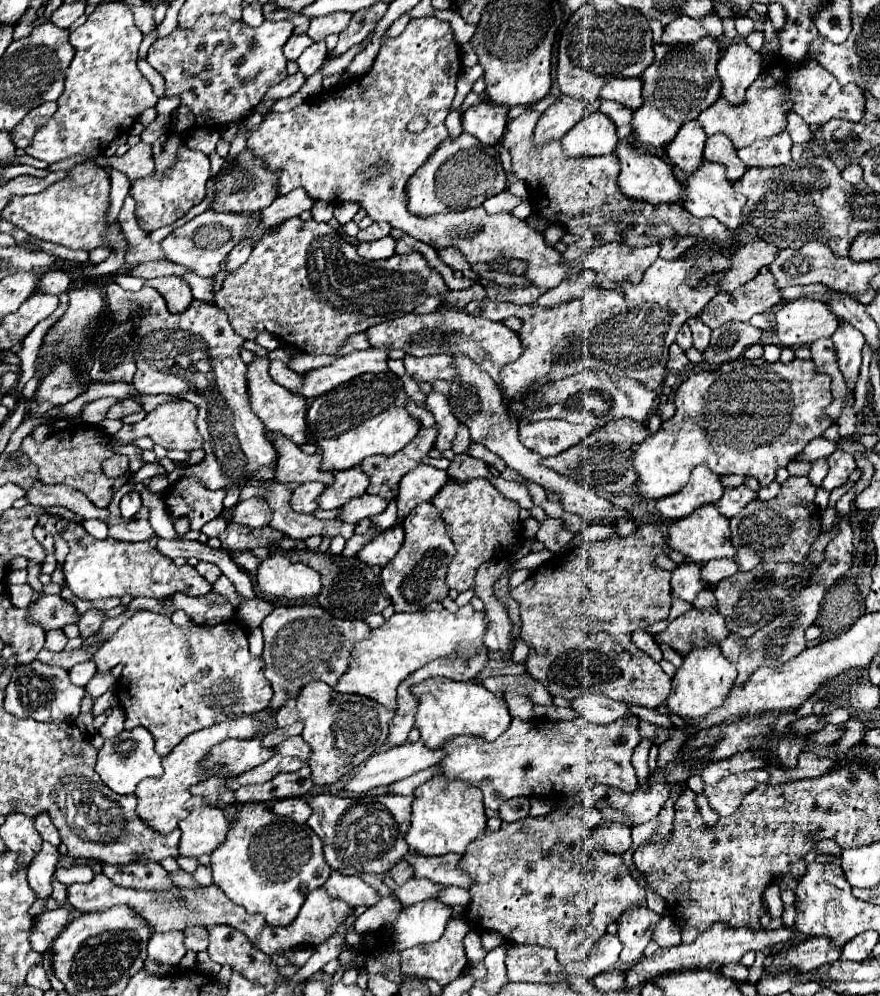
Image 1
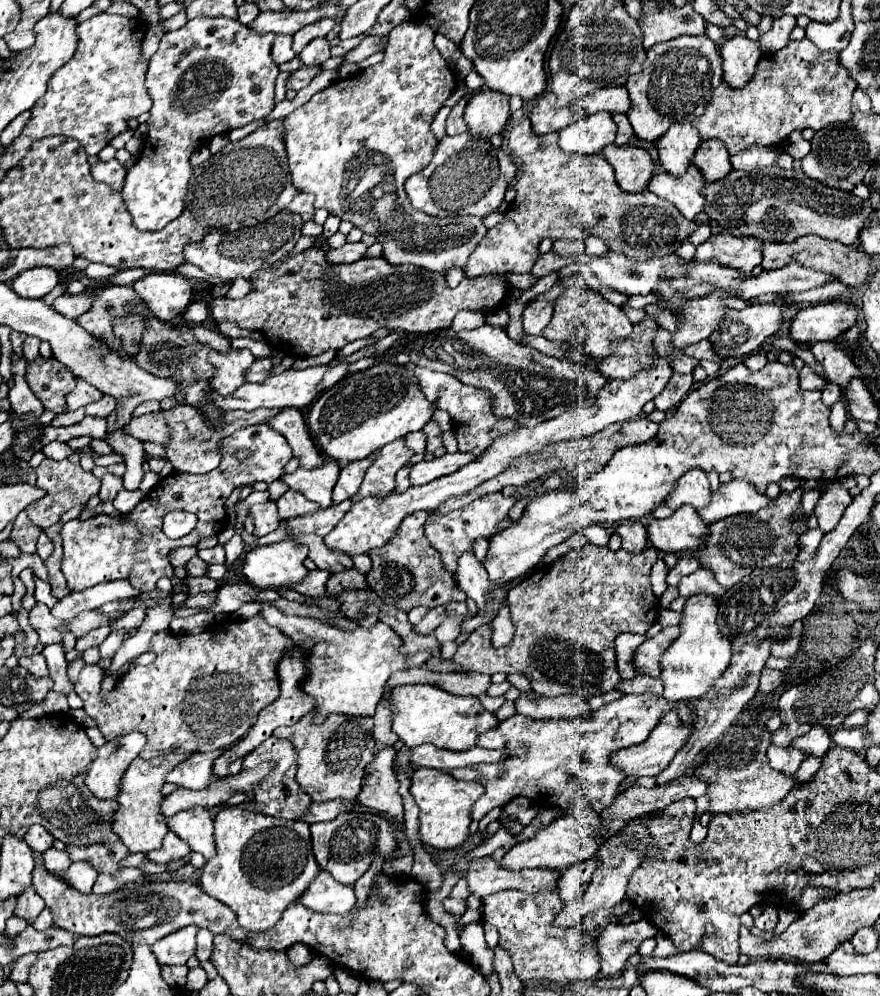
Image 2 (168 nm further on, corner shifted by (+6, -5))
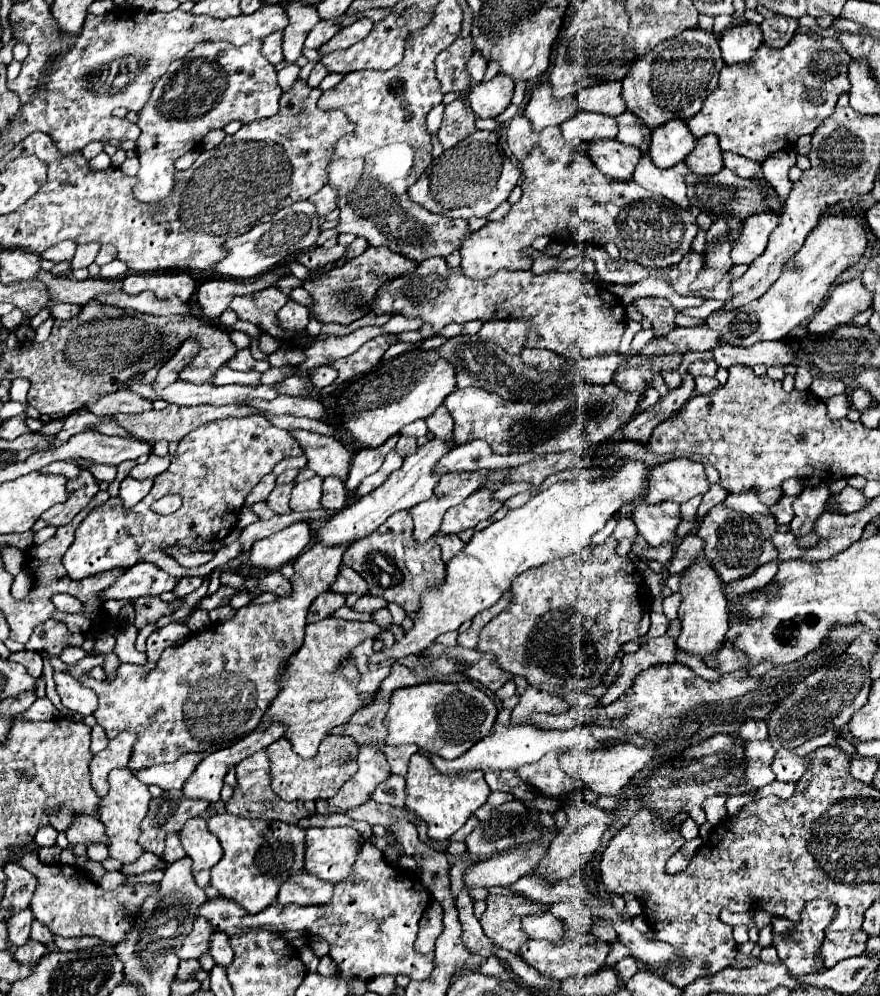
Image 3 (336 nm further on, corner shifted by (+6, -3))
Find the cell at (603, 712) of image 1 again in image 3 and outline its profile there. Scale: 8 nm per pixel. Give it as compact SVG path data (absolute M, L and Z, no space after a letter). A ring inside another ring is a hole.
M532 685L524 689L520 695L518 705L512 709L512 723L526 723L532 713L550 713L550 715L560 715L568 709L568 703L556 695L536 691Z

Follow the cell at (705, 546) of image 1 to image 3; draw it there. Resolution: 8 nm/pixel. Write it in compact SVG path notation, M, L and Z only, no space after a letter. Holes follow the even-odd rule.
M664 501L660 505L648 505L640 503L632 511L632 521L638 527L638 533L648 541L648 545L658 547L662 543L674 543L678 539L678 525L682 521L680 517L680 505L674 501Z

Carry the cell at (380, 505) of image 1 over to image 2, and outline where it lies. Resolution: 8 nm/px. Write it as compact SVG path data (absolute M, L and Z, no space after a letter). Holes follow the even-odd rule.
M344 501L344 503L332 505L328 509L318 509L308 515L290 517L290 519L286 519L288 533L290 533L290 537L302 535L302 533L314 533L318 537L324 537L336 527L336 523L344 517L344 513L350 511L350 505L352 505L350 501Z

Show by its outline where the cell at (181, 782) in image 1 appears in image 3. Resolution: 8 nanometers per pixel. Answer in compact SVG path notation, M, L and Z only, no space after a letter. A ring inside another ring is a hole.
M130 767L112 769L112 773L108 775L108 783L110 783L110 791L100 801L100 821L106 825L106 833L110 837L110 843L108 843L110 857L122 863L134 863L144 853L144 849L140 849L140 843L138 843L140 821L148 813L152 795L148 791L148 785L144 785Z

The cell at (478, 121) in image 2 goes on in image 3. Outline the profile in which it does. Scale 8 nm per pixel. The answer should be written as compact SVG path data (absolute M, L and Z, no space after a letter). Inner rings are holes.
M496 75L488 83L478 83L476 87L470 89L468 101L476 117L488 119L488 117L498 117L512 99L514 93L514 83L506 75Z

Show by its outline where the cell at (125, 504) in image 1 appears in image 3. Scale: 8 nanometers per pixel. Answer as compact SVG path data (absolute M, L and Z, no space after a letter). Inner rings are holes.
M126 477L120 483L120 499L122 499L124 507L134 507L140 499L144 499L148 495L150 487L152 487L152 481L150 479L136 481L132 477Z

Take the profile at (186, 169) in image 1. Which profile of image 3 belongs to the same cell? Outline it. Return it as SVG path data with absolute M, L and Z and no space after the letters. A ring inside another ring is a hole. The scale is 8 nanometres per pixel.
M254 39L242 47L236 47L228 41L200 41L186 57L170 63L168 71L154 85L150 101L138 113L140 115L138 127L142 129L136 141L140 171L136 175L138 185L134 187L134 197L138 201L142 203L164 201L174 189L174 173L176 173L174 161L184 153L188 153L190 149L194 149L206 137L206 133L214 129L224 129L230 121L250 123L256 119L266 119L276 115L282 89L276 81L274 65L264 55L260 55L260 45L262 39Z

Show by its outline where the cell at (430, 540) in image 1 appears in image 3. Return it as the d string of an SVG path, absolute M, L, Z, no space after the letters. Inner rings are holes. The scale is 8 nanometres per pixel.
M398 511L388 517L374 533L350 545L350 549L344 553L344 563L360 573L364 581L368 581L370 595L384 597L388 603L398 603L408 613L420 609L420 597L424 589L442 585L446 577L436 537L428 539L426 543L418 543L412 537L412 529L414 525L410 511Z

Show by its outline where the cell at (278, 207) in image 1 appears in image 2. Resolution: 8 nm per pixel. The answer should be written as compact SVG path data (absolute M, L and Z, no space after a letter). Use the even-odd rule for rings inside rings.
M300 193L286 209L302 215L304 221L310 221L314 217L314 195L312 193Z

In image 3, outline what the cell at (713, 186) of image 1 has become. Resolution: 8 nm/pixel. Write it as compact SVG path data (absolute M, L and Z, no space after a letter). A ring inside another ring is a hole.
M642 155L632 179L642 185L644 189L648 189L650 193L658 193L666 199L670 199L672 203L688 209L690 201L686 195L686 175L690 173L688 165L684 161L680 161L678 165L670 167L670 169L658 169L648 157Z

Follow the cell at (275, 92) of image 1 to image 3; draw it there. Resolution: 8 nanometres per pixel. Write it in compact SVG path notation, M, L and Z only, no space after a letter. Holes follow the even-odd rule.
M318 61L316 65L314 65L314 69L312 69L312 73L310 73L310 77L306 79L306 83L310 85L310 87L318 87L318 83L324 79L328 75L328 71L326 71L326 67Z

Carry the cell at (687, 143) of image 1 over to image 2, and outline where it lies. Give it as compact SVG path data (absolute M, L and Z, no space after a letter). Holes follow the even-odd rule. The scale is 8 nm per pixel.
M674 123L658 141L660 165L670 175L682 175L690 165L702 139L692 123Z

